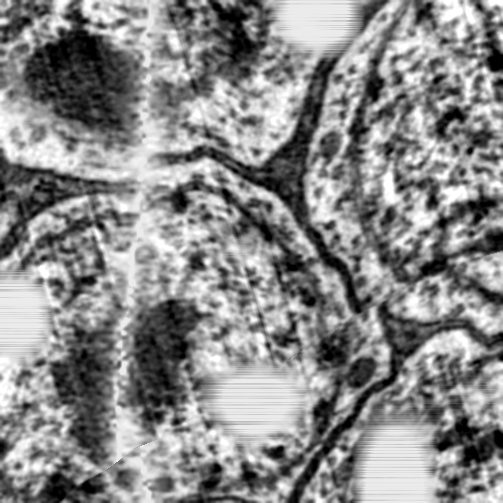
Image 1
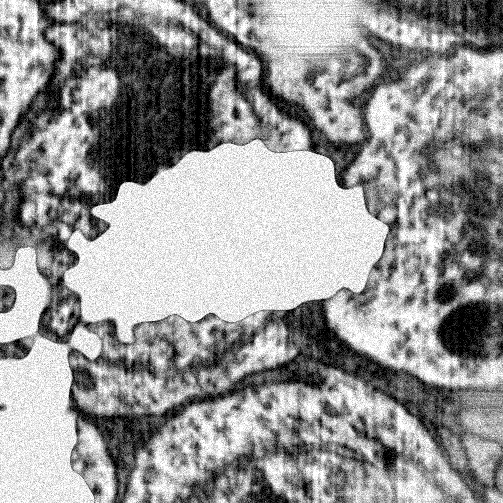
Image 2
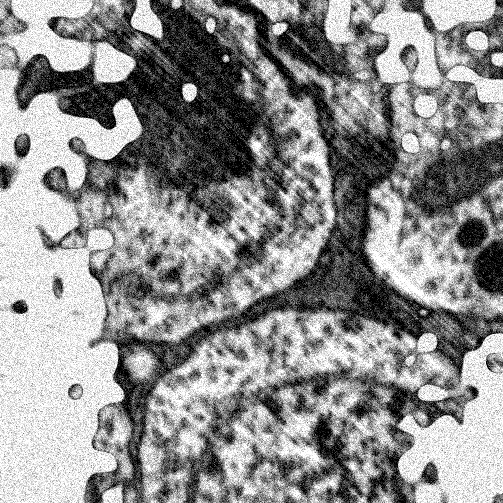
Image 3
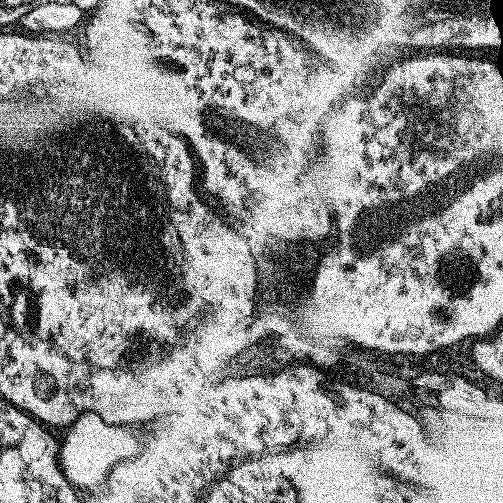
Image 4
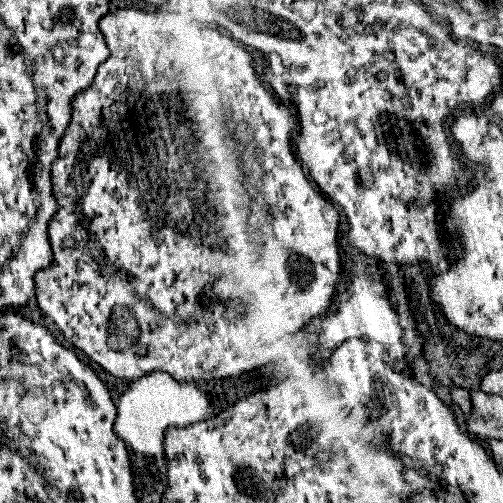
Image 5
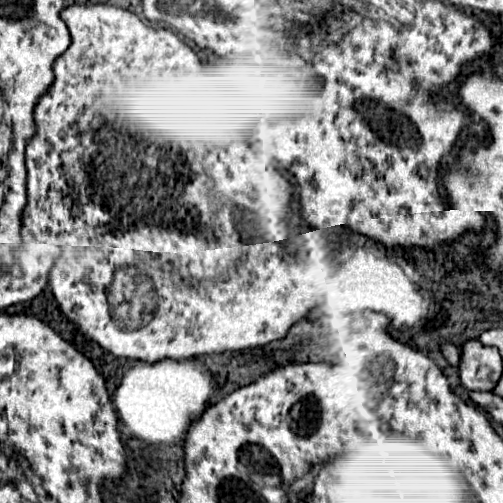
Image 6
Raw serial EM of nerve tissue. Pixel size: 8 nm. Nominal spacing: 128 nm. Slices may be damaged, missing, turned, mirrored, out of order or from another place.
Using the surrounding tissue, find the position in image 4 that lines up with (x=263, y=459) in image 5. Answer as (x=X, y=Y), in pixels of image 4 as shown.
(x=209, y=470)

